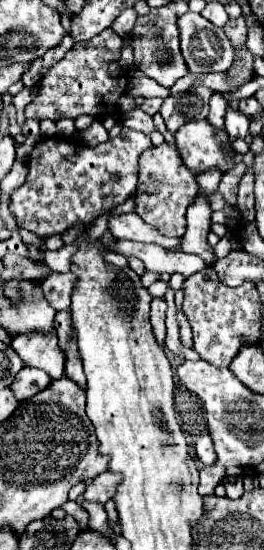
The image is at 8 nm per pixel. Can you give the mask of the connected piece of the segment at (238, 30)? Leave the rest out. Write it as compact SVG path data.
M243 16L237 19L229 19L229 21L227 21L227 25L225 25L223 29L225 29L225 33L227 33L227 37L231 39L231 43L233 43L233 47L235 47L235 49L245 45L246 24Z

